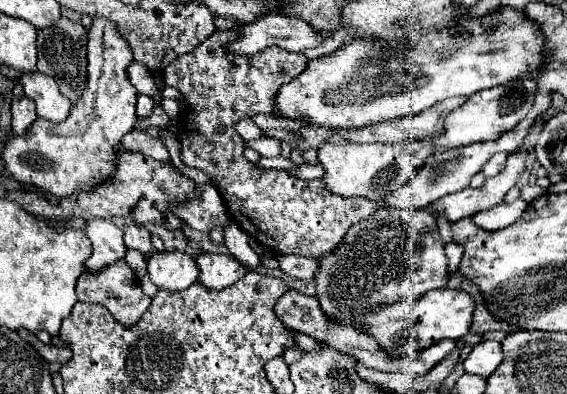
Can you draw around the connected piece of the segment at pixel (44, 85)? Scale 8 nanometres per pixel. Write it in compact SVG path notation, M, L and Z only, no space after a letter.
M29 72L19 80L19 84L23 86L25 94L35 100L37 116L51 122L63 122L69 116L71 102L61 96L59 86L51 76L45 76L41 72Z

